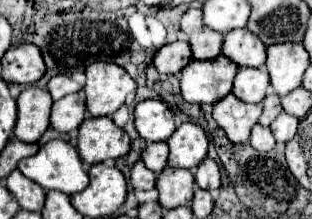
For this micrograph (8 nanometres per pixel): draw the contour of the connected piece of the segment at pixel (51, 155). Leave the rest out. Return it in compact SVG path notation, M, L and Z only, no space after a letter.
M65 140L47 142L35 156L21 160L19 170L45 190L59 190L69 196L89 186L89 176L77 150Z

